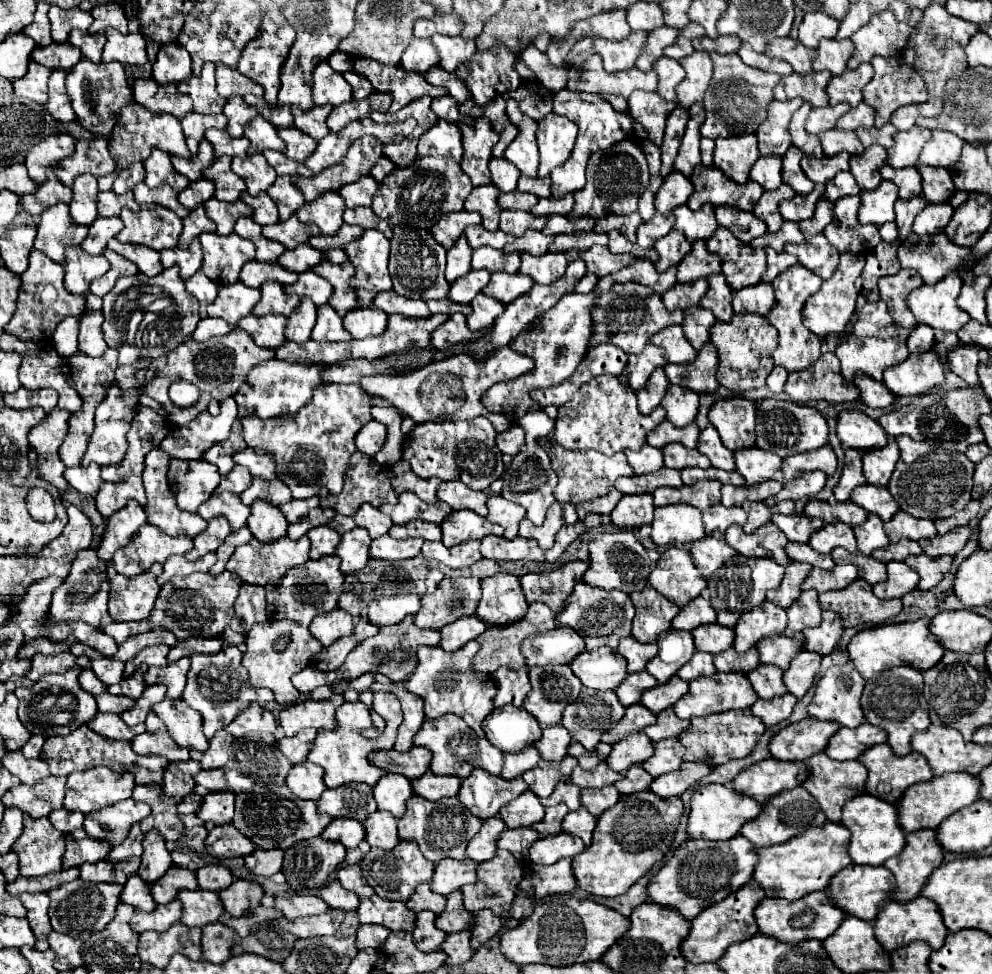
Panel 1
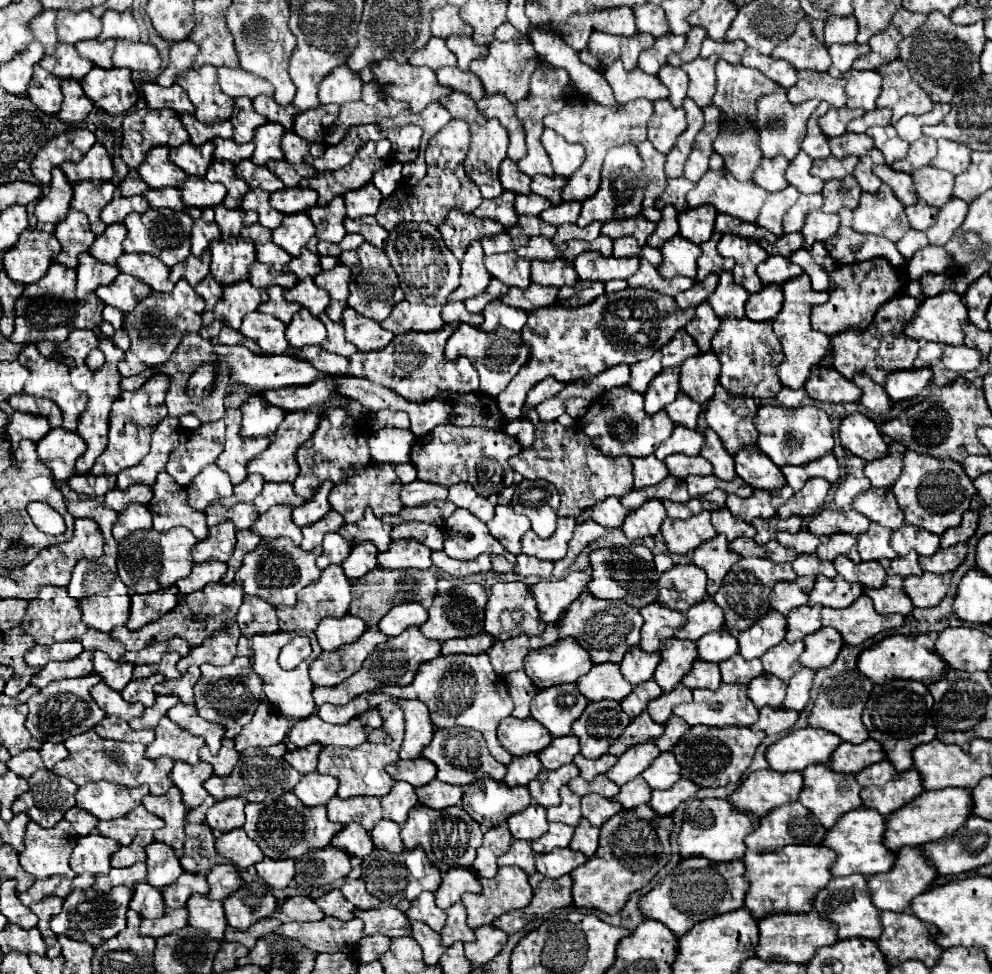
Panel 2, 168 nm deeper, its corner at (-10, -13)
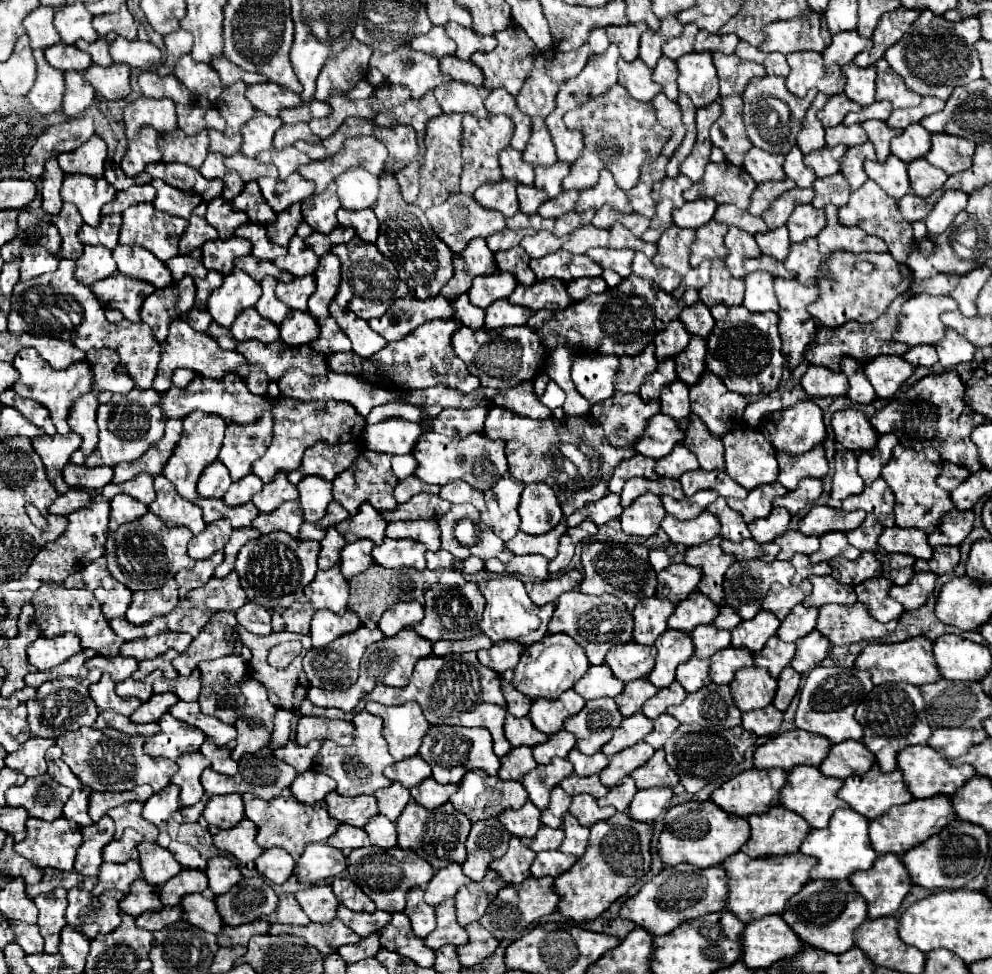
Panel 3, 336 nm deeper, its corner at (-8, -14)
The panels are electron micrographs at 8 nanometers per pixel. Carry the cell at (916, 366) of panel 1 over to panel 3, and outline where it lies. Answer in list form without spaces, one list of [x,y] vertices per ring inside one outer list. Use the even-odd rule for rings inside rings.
[[[878,356],[864,364],[864,372],[880,398],[892,398],[912,376],[914,366],[910,366],[900,356]]]

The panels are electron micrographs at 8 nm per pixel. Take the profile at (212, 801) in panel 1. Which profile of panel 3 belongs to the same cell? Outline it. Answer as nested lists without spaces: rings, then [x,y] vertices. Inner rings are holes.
[[[226,794],[226,796],[212,796],[204,808],[204,820],[208,822],[210,830],[226,830],[238,826],[244,818],[244,806],[240,794]]]

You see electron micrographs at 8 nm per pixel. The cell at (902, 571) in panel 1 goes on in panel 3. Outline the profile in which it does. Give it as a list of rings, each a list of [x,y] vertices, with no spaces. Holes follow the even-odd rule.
[[[880,576],[880,578],[870,578],[870,580],[866,580],[866,582],[858,584],[858,586],[854,586],[854,592],[858,594],[858,600],[868,606],[868,612],[870,612],[878,622],[898,620],[898,618],[902,616],[902,612],[904,612],[902,604],[898,604],[896,600],[890,598],[890,594],[888,594],[890,586],[892,586],[892,582],[886,582],[886,578],[882,578],[882,576]]]

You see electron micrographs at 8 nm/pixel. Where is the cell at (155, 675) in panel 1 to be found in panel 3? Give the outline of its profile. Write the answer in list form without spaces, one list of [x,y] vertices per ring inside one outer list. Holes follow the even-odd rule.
[[[196,668],[190,676],[178,676],[176,680],[170,682],[170,690],[174,694],[178,694],[180,700],[186,700],[186,702],[194,702],[198,700],[198,694],[200,694],[200,670]]]

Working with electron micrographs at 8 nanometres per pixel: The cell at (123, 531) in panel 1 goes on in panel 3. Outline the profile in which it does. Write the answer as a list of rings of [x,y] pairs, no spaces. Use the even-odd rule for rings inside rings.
[[[118,494],[118,498],[114,498],[110,502],[110,530],[118,530],[122,524],[134,522],[136,518],[144,516],[146,512],[148,512],[146,504],[134,500],[132,496]]]

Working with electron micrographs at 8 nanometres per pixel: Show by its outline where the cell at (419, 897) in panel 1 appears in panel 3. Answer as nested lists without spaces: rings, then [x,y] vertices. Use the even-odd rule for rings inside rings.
[[[418,886],[414,890],[410,890],[410,894],[406,894],[404,914],[410,918],[414,934],[420,938],[426,938],[426,934],[430,934],[434,930],[436,922],[434,922],[434,908],[430,908],[430,904],[424,902],[422,894],[424,892]]]

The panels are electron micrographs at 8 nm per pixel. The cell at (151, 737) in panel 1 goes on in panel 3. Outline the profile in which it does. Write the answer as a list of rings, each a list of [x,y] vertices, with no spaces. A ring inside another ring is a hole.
[[[164,714],[158,724],[160,732],[146,738],[146,754],[150,754],[152,758],[176,760],[182,754],[198,752],[198,748],[206,740],[206,734],[202,730],[192,728],[170,714]]]

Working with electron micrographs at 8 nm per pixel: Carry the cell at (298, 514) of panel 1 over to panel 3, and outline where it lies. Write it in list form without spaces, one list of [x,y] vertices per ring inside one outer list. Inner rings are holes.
[[[304,478],[298,484],[298,504],[304,516],[304,522],[318,522],[332,500],[332,482],[326,482],[324,478]]]

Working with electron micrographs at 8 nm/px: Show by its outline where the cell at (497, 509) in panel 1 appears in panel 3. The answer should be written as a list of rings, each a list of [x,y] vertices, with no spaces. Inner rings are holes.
[[[488,500],[486,504],[488,504],[486,512],[480,514],[482,522],[486,522],[486,526],[490,526],[494,530],[494,534],[498,534],[502,538],[502,542],[508,542],[510,538],[514,538],[516,532],[520,530],[518,512],[516,510],[502,510],[496,500]]]

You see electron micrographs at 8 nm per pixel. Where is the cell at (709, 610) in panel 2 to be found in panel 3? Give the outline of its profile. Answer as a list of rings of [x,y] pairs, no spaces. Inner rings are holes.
[[[692,592],[686,600],[682,600],[676,606],[674,614],[668,620],[668,628],[690,634],[698,626],[714,624],[718,610],[720,610],[720,606],[714,604],[710,598],[706,598],[702,592]]]

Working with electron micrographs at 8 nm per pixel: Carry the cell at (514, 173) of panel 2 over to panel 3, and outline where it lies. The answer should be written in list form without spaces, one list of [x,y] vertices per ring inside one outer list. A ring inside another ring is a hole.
[[[504,148],[500,152],[500,170],[502,170],[502,178],[512,178],[524,186],[534,184],[532,166],[526,164],[522,160],[522,152],[518,152],[514,148]]]

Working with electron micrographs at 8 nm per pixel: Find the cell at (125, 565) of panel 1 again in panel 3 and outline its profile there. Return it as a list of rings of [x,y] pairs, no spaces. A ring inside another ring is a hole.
[[[148,512],[146,516],[120,526],[116,532],[108,532],[106,540],[106,564],[110,574],[134,590],[154,590],[172,580],[182,568],[192,568],[194,560],[188,556],[186,546],[192,540],[192,532],[182,526],[166,526],[158,516]]]

